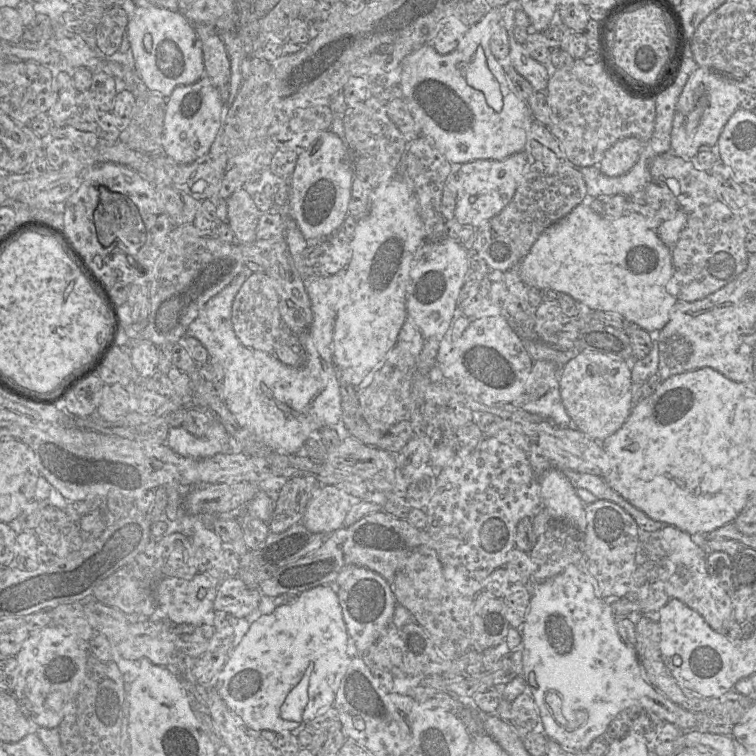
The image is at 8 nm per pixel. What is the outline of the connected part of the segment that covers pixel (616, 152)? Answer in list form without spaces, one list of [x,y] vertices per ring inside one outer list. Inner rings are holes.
[[[630,137],[617,141],[605,153],[598,167],[608,177],[629,172],[637,163],[645,143]]]

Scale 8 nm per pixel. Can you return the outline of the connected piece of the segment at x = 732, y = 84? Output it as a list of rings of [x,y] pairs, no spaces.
[[[698,66],[687,80],[676,105],[671,151],[686,160],[695,160],[700,151],[715,149],[723,128],[740,108],[741,93],[738,80]]]

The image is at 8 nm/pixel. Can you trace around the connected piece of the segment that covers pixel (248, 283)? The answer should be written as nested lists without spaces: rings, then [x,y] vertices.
[[[251,273],[235,297],[232,308],[234,331],[241,343],[249,348],[274,354],[283,320],[280,311],[280,298],[275,283],[266,273]]]

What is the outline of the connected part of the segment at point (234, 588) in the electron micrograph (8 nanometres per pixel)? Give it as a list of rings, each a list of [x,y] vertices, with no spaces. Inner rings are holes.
[[[236,576],[221,581],[213,609],[214,612],[223,611],[238,619],[246,618],[250,623],[253,623],[261,616],[258,610],[260,600],[260,591],[248,587]]]

